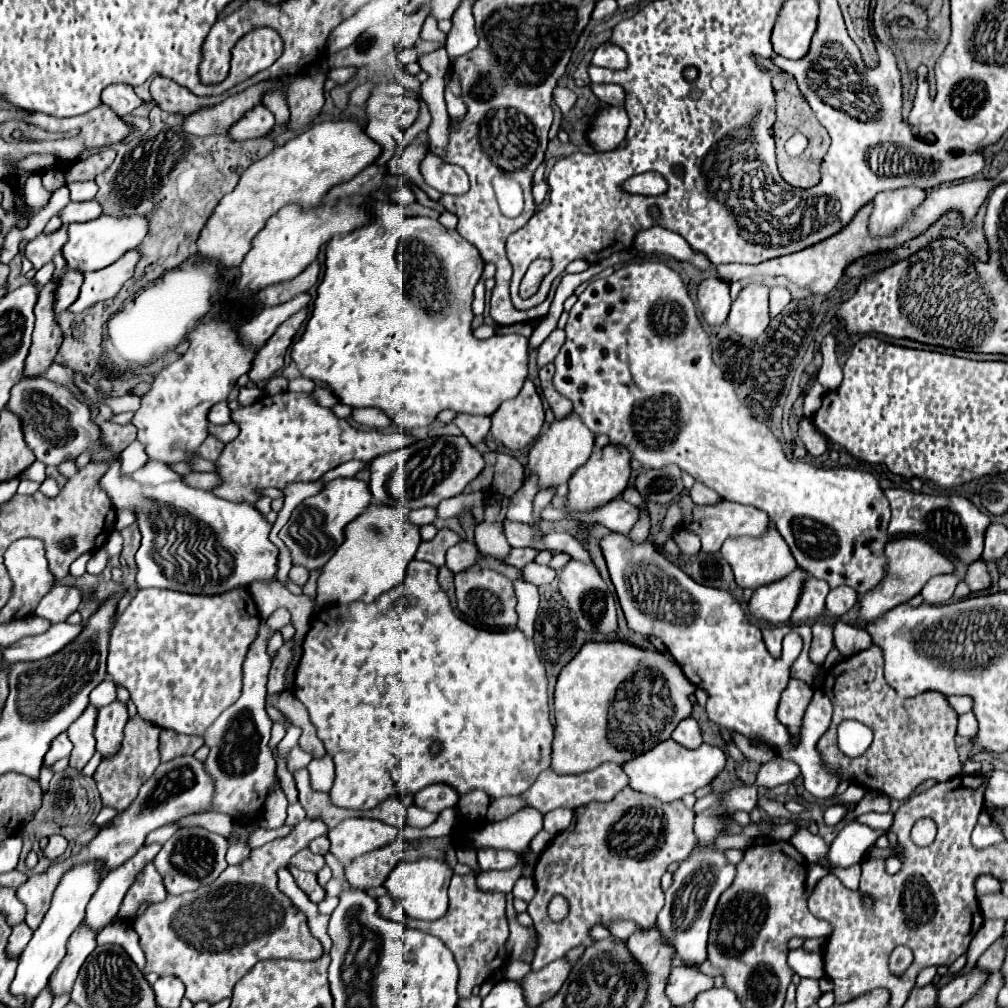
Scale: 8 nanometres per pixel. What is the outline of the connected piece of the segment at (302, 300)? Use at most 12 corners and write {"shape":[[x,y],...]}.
{"shape":[[310,295],[266,307],[240,327],[246,343],[260,349],[288,317],[304,309]]}

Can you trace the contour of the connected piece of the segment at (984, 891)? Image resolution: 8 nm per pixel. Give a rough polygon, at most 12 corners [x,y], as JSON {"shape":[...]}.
{"shape":[[980,875],[974,883],[976,895],[1000,891],[1000,881]]}

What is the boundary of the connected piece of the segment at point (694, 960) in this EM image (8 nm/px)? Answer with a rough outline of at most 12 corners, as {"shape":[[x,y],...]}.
{"shape":[[724,805],[696,813],[698,847],[674,871],[662,935],[692,965],[706,961],[710,921],[736,867],[712,847]]}

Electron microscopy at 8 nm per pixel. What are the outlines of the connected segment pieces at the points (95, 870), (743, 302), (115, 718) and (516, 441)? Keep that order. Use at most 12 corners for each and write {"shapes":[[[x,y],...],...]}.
{"shapes":[[[104,861],[76,863],[20,955],[14,995],[32,1001],[84,921]],[[748,283],[732,303],[728,325],[756,339],[768,327],[768,291]],[[98,709],[94,737],[104,759],[120,751],[128,709]],[[526,379],[492,415],[492,437],[522,449],[544,423],[542,399]]]}

